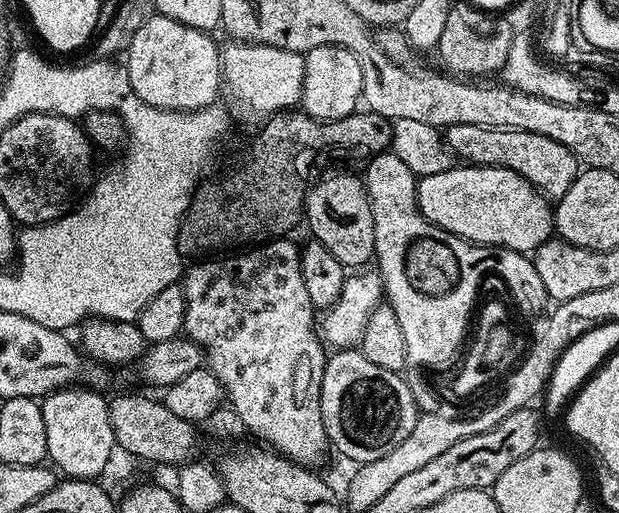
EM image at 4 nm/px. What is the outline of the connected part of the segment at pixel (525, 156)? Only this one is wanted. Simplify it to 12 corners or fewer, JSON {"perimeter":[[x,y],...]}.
{"perimeter":[[454,125],[449,151],[468,165],[514,169],[549,201],[574,185],[566,145],[526,133]]}

